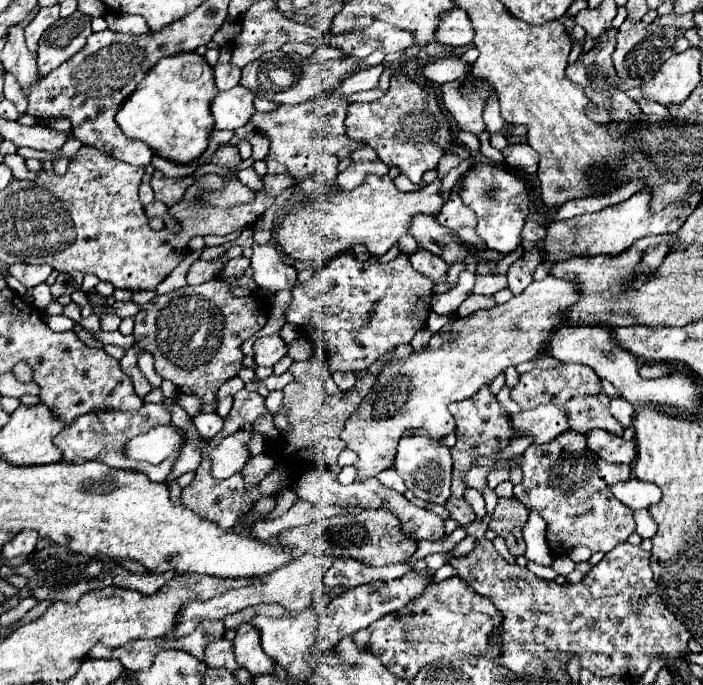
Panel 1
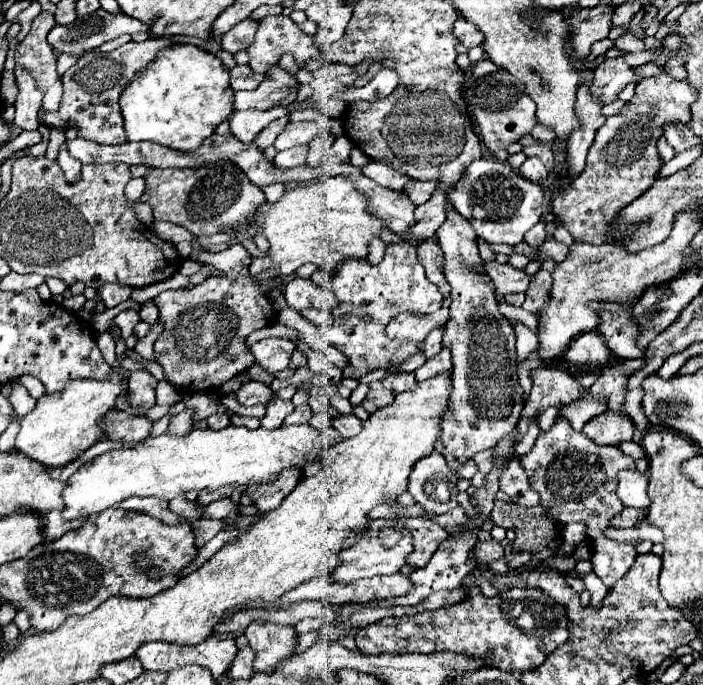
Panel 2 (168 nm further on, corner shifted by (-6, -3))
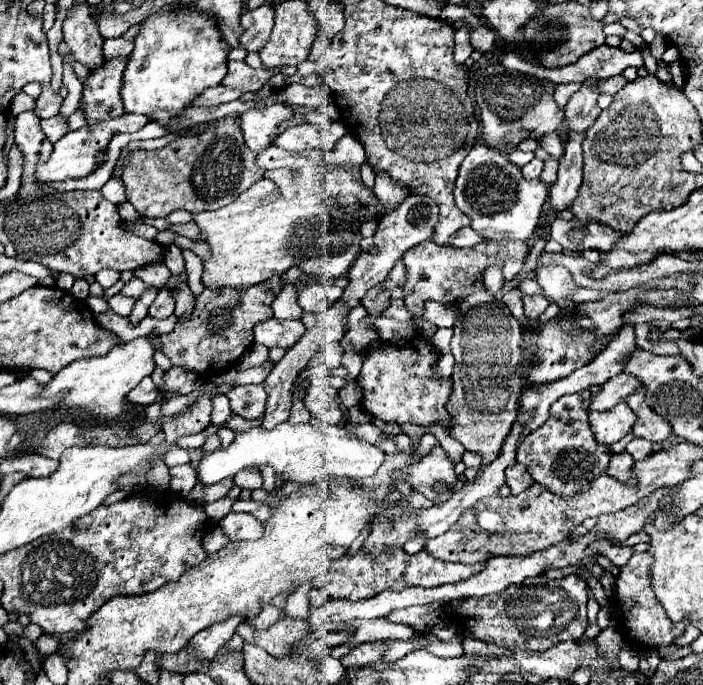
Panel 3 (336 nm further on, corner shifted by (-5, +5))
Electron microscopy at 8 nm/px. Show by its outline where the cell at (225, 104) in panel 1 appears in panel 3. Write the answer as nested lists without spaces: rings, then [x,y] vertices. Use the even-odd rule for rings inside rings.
[[[271,104],[265,108],[251,108],[243,112],[241,118],[241,130],[245,136],[245,144],[259,152],[259,148],[265,148],[271,138],[277,134],[277,128],[281,122],[289,120],[293,116],[293,110],[285,104]]]

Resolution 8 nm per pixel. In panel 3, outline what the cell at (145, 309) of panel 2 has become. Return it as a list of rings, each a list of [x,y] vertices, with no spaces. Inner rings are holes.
[[[162,290],[158,293],[148,310],[148,315],[157,318],[165,319],[174,314],[175,300],[171,298],[171,292]]]

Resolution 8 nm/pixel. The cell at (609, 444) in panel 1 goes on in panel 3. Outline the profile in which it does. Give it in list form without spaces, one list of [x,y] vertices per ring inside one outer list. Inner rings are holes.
[[[633,438],[627,444],[627,452],[633,456],[633,460],[645,460],[653,452],[653,444],[643,438]]]

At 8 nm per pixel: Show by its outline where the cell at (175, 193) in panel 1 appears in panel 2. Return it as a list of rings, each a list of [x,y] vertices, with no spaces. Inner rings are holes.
[[[206,164],[200,168],[152,168],[144,176],[148,204],[152,206],[154,220],[172,222],[184,226],[194,236],[210,236],[222,232],[222,228],[242,228],[254,210],[266,200],[264,192],[254,186],[236,164]],[[228,198],[228,218],[222,216],[222,202]]]

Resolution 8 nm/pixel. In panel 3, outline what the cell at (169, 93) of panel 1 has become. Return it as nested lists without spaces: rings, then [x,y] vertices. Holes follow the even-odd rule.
[[[189,4],[171,6],[163,12],[153,14],[141,24],[141,32],[135,36],[135,50],[129,56],[127,68],[123,72],[121,100],[127,114],[143,114],[151,122],[157,122],[163,128],[179,126],[181,114],[193,104],[193,100],[207,88],[219,86],[227,74],[227,52],[229,46],[221,40],[215,20],[203,12],[195,12]]]

